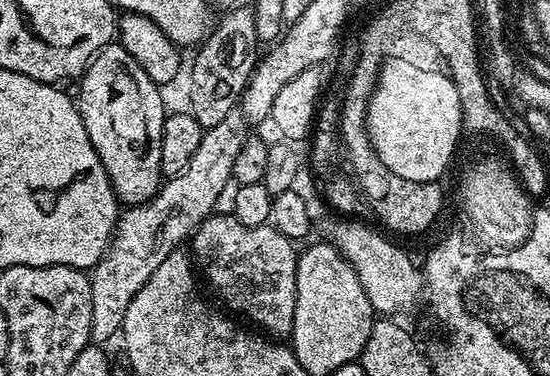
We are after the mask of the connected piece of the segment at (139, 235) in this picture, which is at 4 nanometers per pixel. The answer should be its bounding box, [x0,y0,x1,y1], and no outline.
[89,108,248,344]

